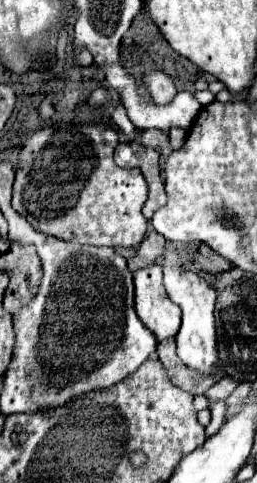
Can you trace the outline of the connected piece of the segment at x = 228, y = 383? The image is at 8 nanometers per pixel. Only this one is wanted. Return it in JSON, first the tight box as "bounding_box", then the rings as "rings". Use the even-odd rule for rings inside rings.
{"bounding_box":[207,377,239,403],"rings":[[[223,377],[223,383],[217,383],[217,385],[213,385],[213,387],[207,391],[207,397],[209,397],[211,403],[213,403],[213,401],[225,400],[231,395],[231,391],[233,391],[237,385],[239,385],[239,381],[231,379],[231,377]]]}

